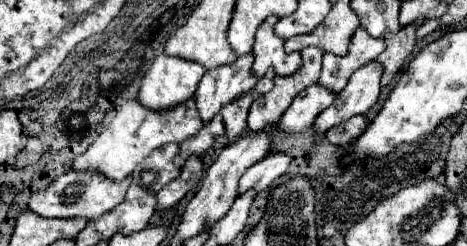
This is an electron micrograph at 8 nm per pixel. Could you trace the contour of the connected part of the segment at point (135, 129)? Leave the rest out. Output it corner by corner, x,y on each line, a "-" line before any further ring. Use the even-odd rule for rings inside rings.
191,98
191,104
183,104
183,108
175,108
175,112
167,112
167,116
155,116
153,112
147,112
137,100
127,100
113,122
97,136
97,140
73,160
75,172
97,172
109,180
123,180
127,178
133,168
145,160
153,150
171,144
171,142
185,142
187,138
193,138
203,124
199,124
199,116
195,116
195,100

